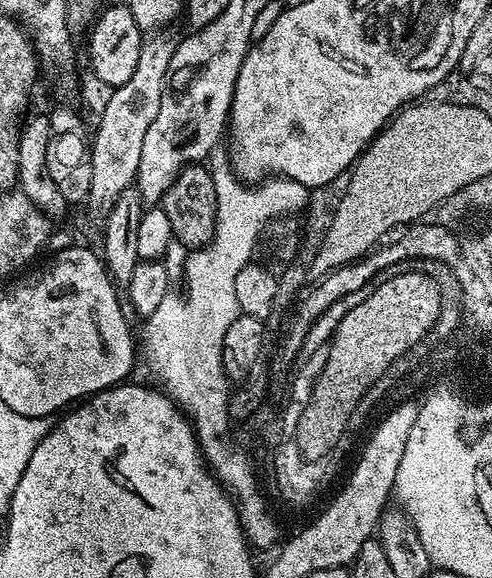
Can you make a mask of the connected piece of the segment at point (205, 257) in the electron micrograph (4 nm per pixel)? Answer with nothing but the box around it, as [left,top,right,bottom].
[144,244,278,549]

